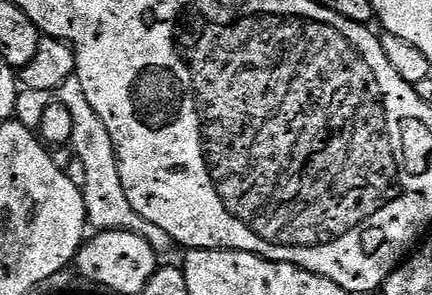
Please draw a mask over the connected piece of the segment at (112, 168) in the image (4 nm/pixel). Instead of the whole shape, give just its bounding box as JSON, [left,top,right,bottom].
[58,77,173,256]

